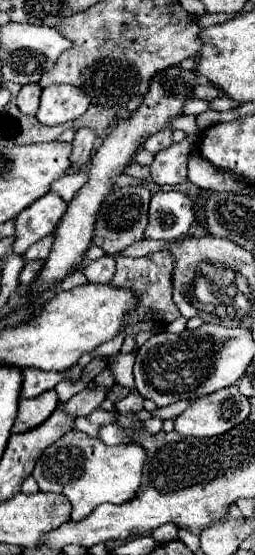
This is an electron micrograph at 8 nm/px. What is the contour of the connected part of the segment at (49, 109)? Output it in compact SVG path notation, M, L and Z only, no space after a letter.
M49 86L43 88L41 106L37 112L37 120L45 126L59 126L71 120L77 120L91 104L91 96L77 86Z

